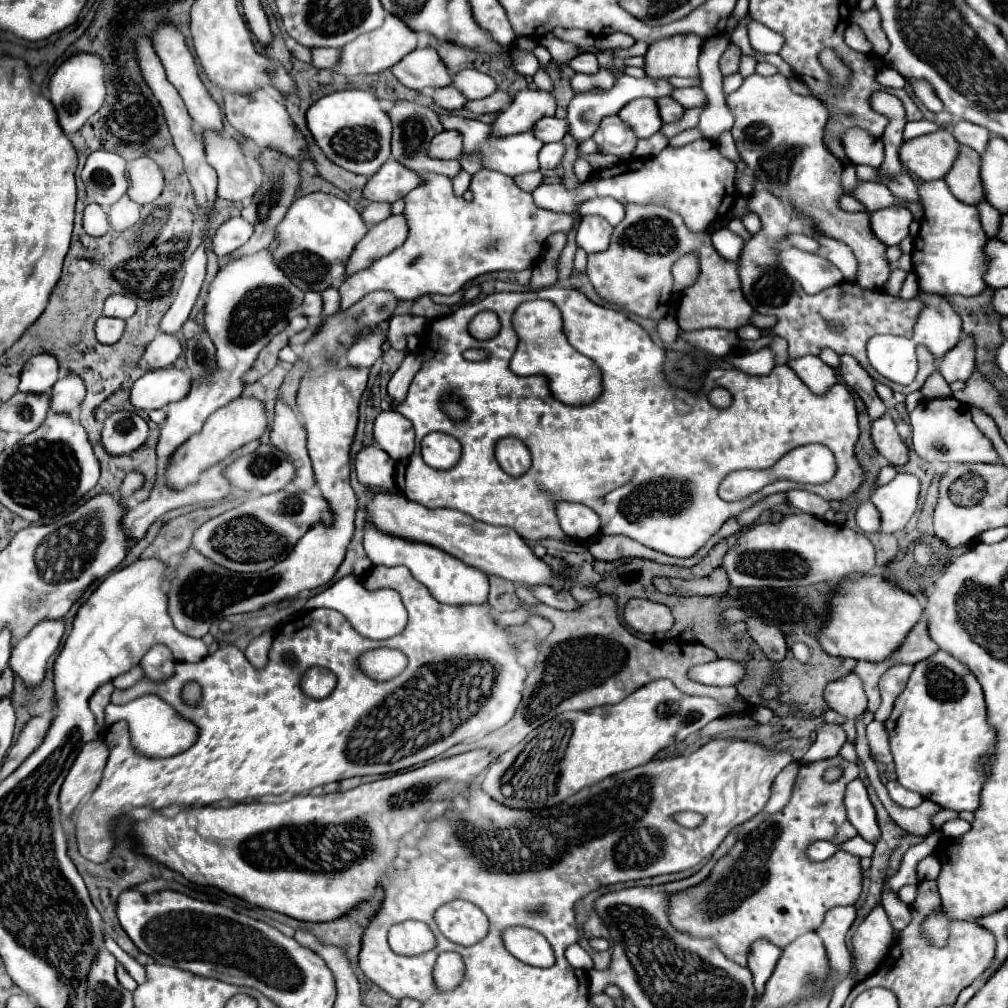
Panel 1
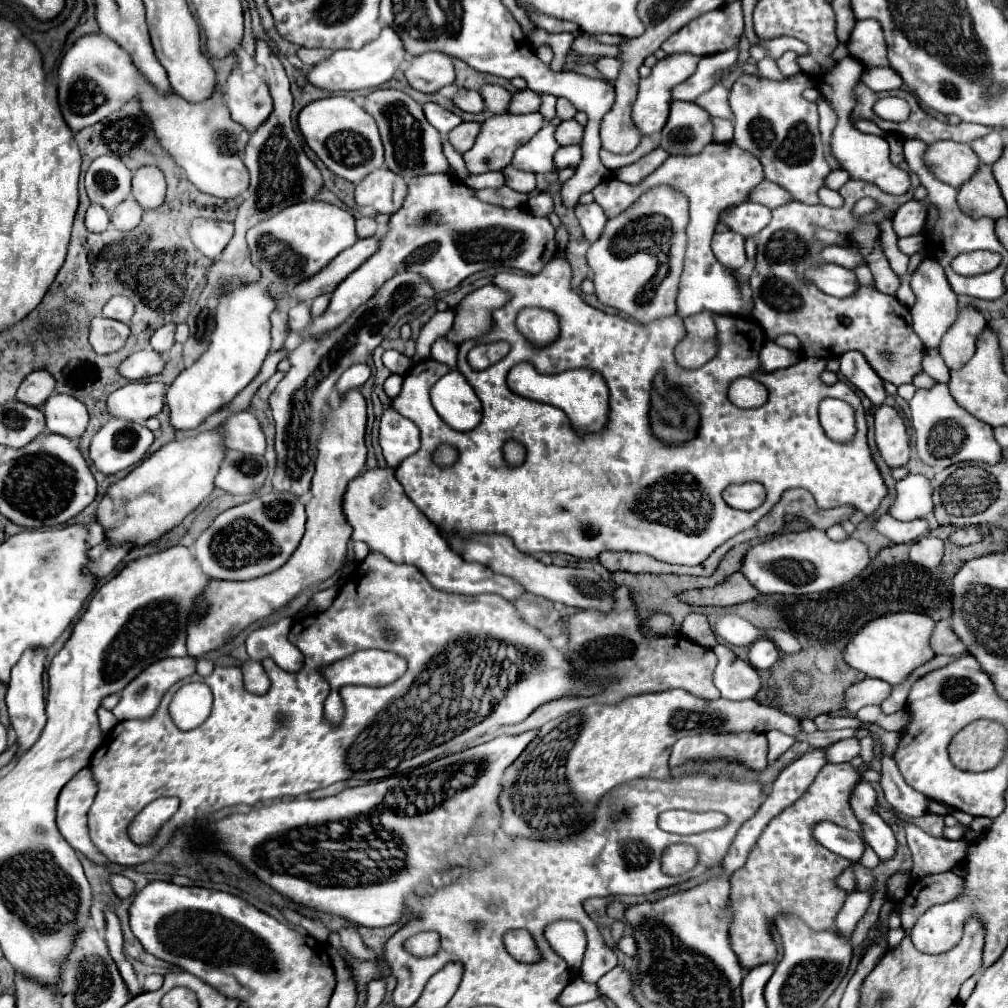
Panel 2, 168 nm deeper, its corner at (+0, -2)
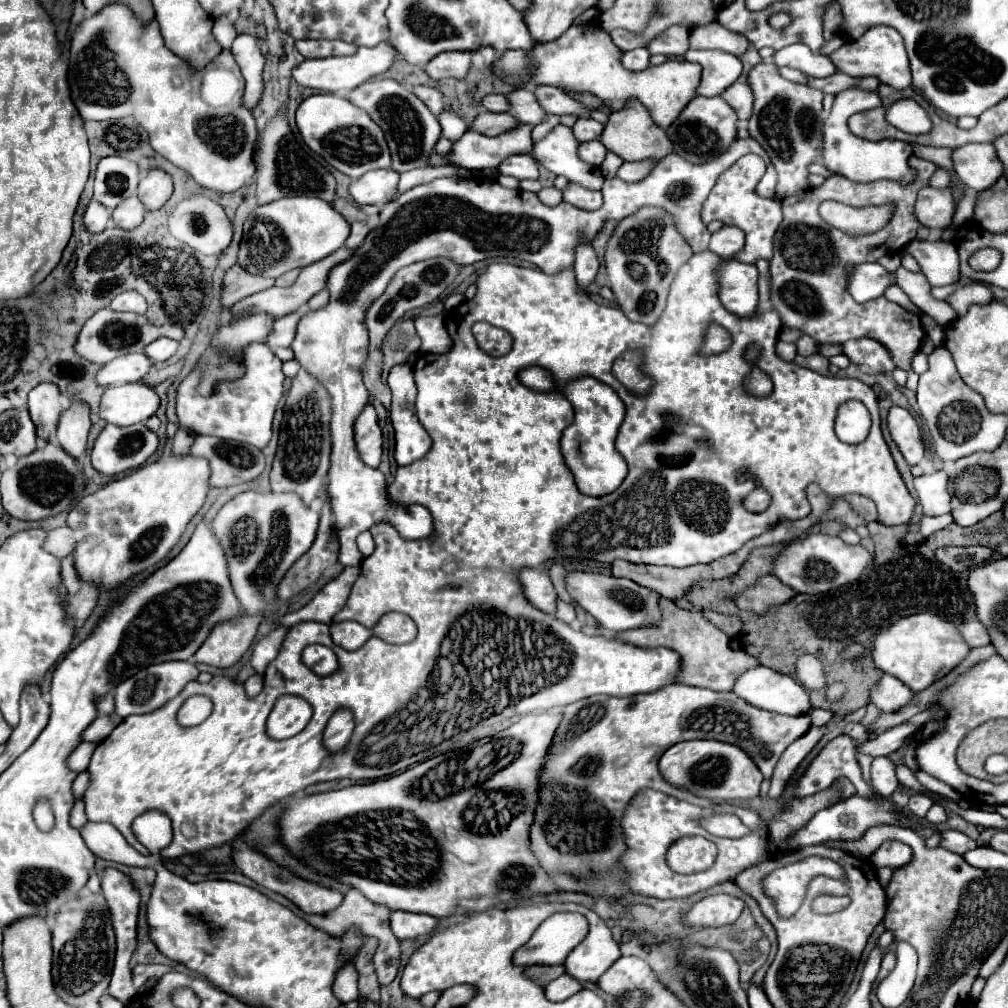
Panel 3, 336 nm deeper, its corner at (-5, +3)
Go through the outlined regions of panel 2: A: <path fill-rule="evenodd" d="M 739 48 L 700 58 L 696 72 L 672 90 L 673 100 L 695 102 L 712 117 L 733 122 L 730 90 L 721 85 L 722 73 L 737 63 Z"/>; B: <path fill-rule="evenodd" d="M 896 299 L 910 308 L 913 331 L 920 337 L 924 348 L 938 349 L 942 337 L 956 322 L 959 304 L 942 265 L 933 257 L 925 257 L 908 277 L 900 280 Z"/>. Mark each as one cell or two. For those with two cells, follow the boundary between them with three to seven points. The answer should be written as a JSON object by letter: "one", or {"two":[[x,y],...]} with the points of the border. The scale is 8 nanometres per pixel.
{"A":{"two":[[720,84],[717,83],[694,101]]},"B":{"two":[[907,277],[909,286],[916,297],[914,303],[908,307]]}}

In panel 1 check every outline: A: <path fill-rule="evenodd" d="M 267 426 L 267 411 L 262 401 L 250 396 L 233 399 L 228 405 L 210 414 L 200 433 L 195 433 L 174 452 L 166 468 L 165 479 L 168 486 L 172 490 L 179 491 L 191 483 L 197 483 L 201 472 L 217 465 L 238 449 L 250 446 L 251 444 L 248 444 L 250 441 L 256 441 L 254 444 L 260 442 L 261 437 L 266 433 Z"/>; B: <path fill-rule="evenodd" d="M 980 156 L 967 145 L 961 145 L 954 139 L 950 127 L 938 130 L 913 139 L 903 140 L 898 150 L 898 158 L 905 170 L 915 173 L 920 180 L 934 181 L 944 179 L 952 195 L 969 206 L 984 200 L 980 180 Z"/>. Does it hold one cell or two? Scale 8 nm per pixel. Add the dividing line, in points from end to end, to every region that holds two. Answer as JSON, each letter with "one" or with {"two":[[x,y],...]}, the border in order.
{"A":"one","B":{"two":[[960,146],[953,162],[943,178]]}}

